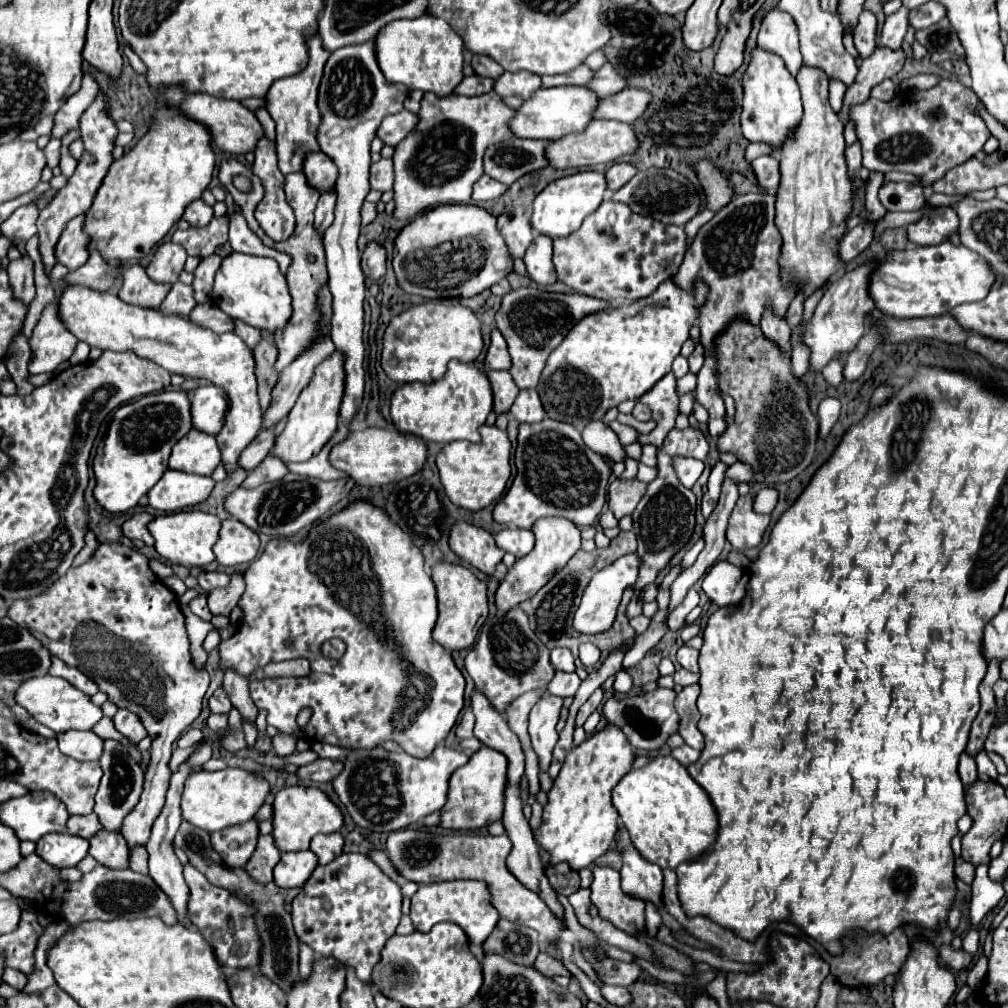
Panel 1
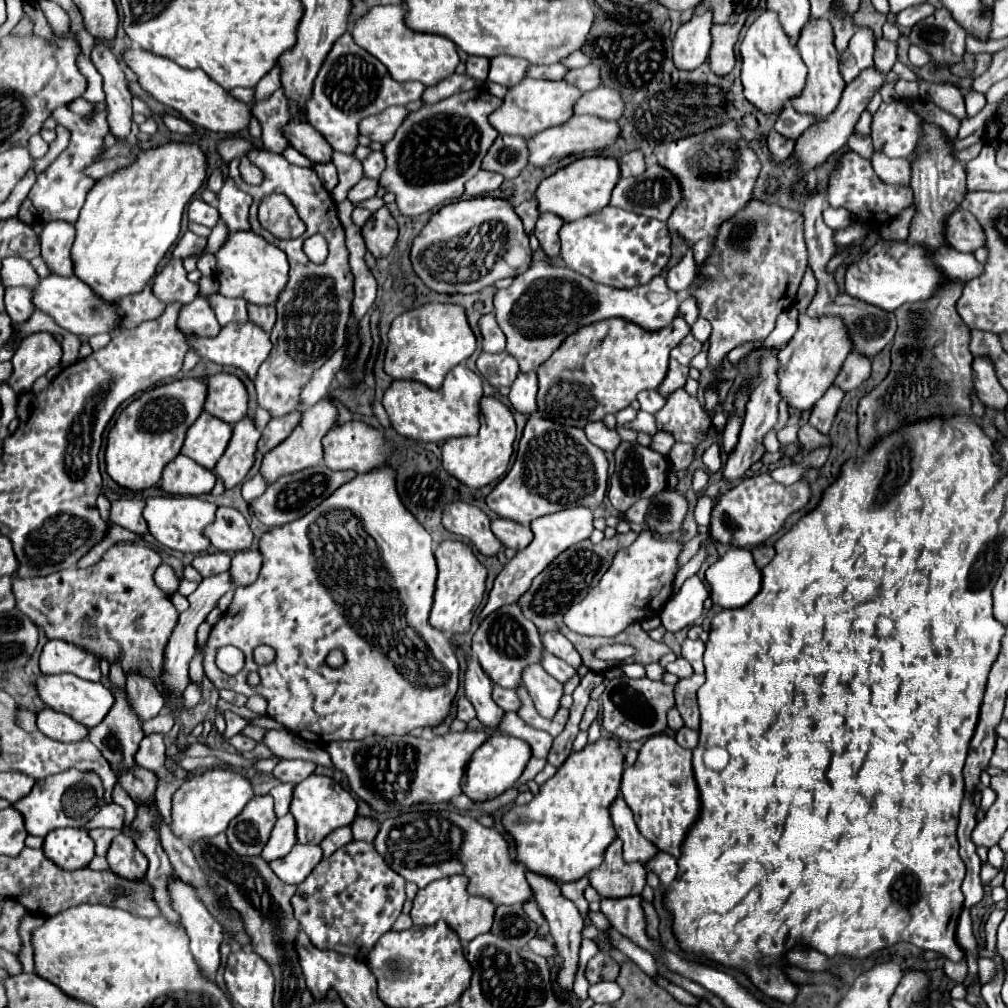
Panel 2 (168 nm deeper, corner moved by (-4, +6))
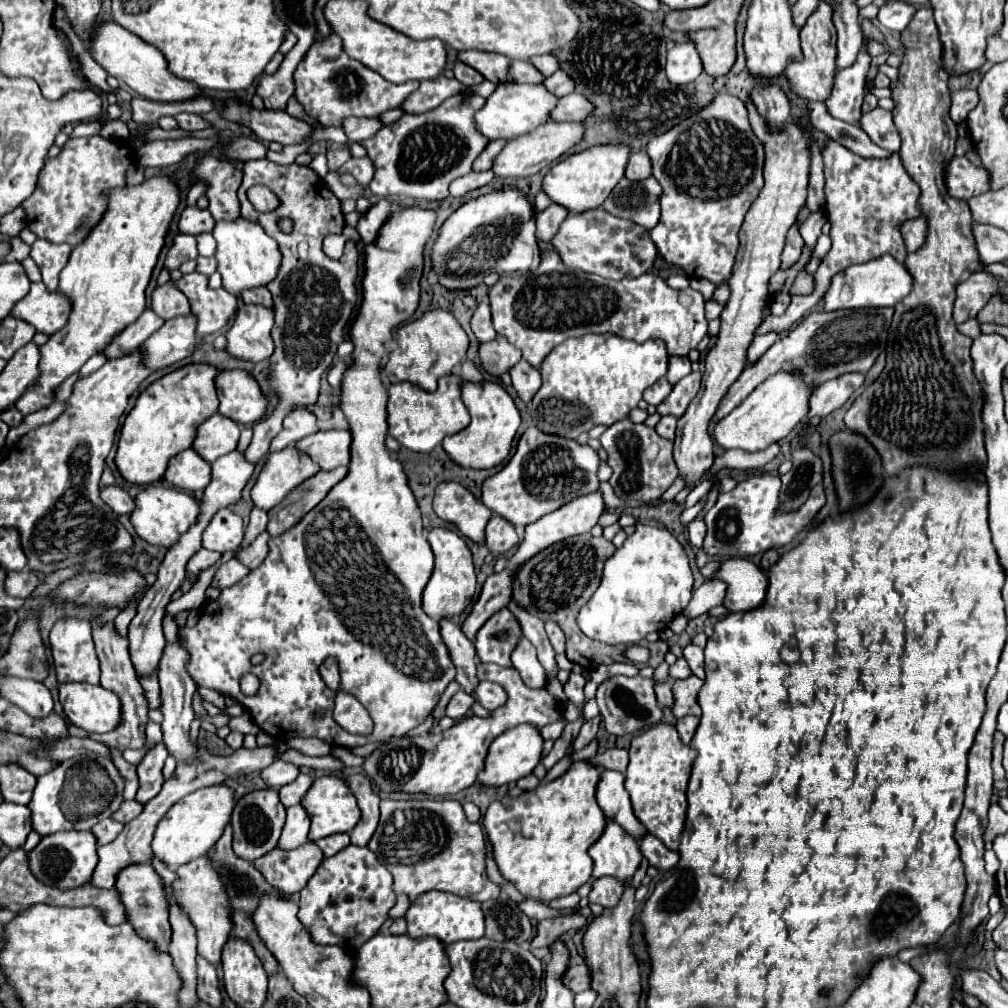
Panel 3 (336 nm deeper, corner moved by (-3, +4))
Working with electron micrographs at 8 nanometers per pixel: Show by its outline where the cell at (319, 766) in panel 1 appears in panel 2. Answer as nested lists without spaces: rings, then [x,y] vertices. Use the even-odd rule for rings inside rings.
[[[279,761],[273,769],[273,777],[277,777],[281,783],[297,785],[313,771],[315,771],[315,765],[311,761]]]

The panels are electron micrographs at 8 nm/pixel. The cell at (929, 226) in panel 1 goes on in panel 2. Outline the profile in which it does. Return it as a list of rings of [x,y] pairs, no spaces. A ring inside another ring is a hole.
[[[957,209],[949,219],[947,219],[947,241],[951,243],[953,249],[961,251],[961,253],[975,253],[979,247],[985,247],[985,231],[981,229],[981,225],[977,223],[977,219],[965,211],[965,209]]]

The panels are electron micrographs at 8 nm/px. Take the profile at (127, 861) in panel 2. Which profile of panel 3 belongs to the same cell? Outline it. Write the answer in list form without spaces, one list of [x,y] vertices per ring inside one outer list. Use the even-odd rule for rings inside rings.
[[[128,865],[118,873],[116,879],[116,891],[120,893],[122,903],[128,909],[128,923],[136,925],[136,931],[152,939],[158,949],[168,951],[168,939],[170,939],[170,923],[168,923],[168,903],[164,899],[164,889],[162,889],[162,879],[154,873],[150,865]]]

